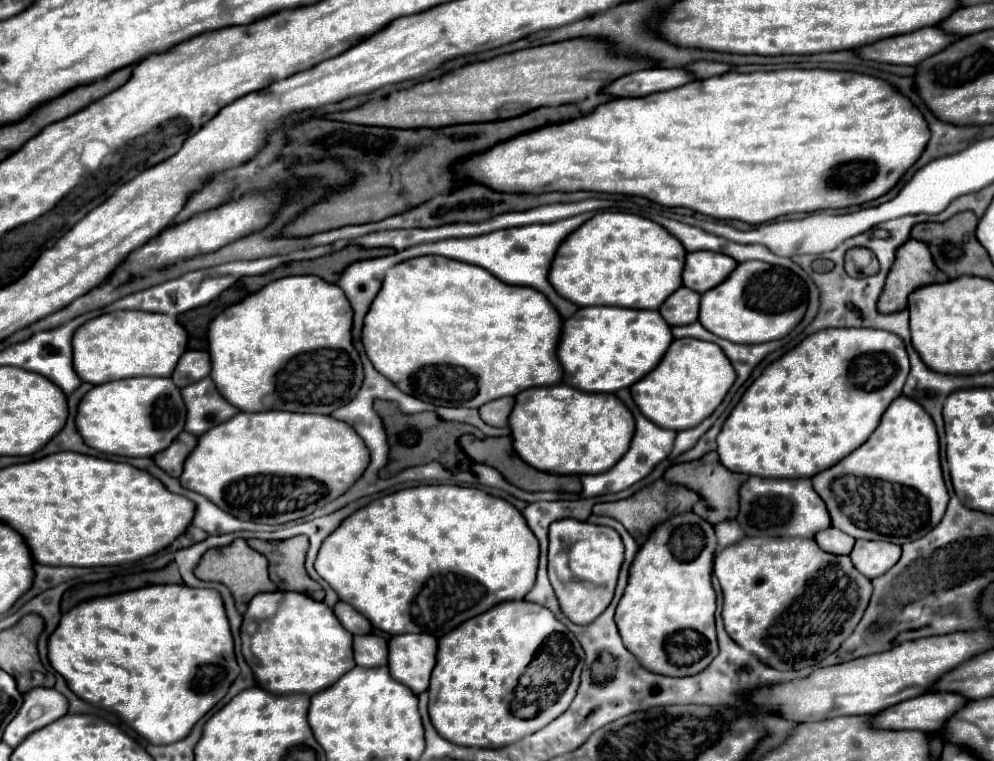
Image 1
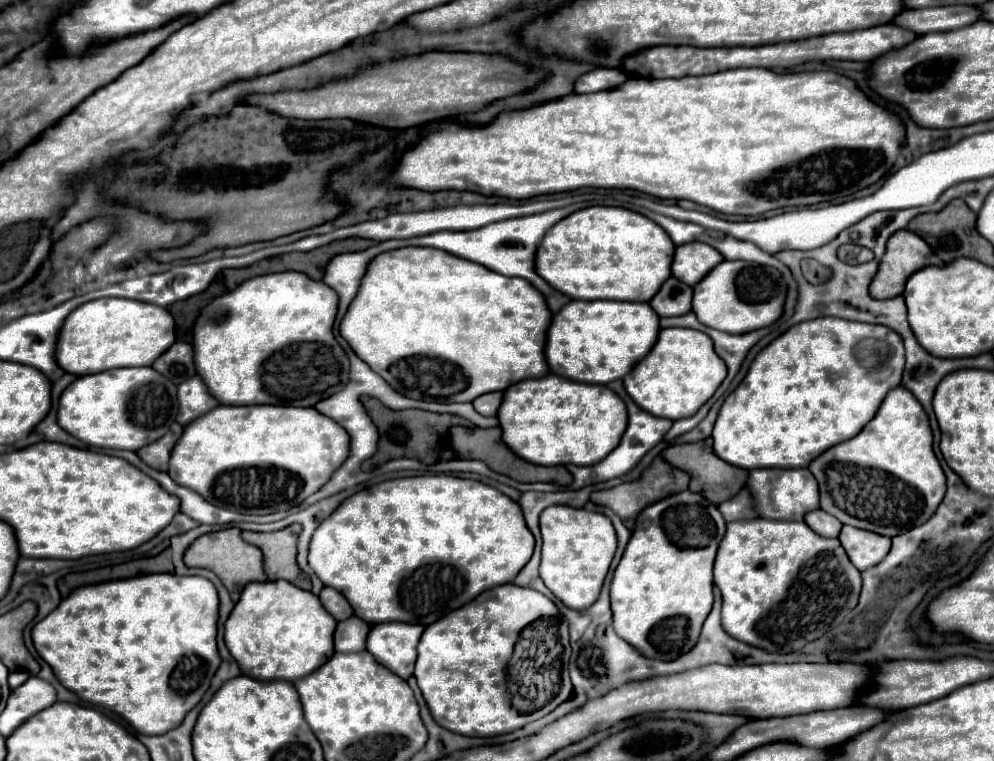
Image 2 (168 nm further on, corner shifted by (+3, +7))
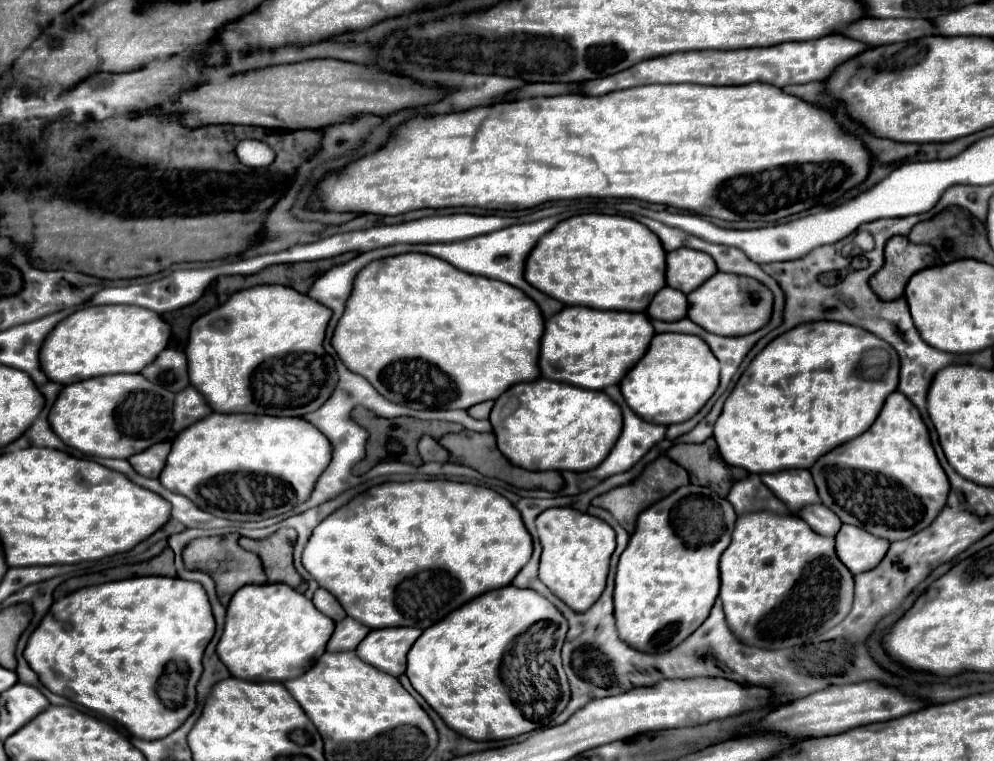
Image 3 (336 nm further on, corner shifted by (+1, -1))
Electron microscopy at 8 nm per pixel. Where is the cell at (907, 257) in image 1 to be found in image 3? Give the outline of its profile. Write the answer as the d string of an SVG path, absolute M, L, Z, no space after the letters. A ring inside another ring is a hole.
M896 235L888 239L884 265L870 277L870 287L880 299L894 301L904 295L908 279L930 265L936 265L936 251L932 245L914 245L906 237Z

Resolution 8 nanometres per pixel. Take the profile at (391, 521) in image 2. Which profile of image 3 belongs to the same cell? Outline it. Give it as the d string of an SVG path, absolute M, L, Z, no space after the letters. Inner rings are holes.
M426 479L426 481L404 481L404 483L394 483L394 481L386 481L382 485L374 485L364 493L358 493L354 499L350 499L344 507L336 509L334 513L330 513L310 535L304 551L302 551L302 565L306 567L306 571L318 581L320 587L324 587L326 591L330 591L340 605L344 607L344 611L364 623L370 629L380 629L380 627L398 627L398 625L410 625L410 627L420 627L426 629L430 625L434 625L436 621L440 621L442 617L446 617L450 611L454 611L456 607L464 605L466 601L492 591L492 589L500 589L512 583L512 579L518 575L520 567L524 567L528 563L532 555L532 537L528 535L524 521L520 519L520 513L516 511L516 507L502 497L500 493L496 493L490 487L484 485L474 485L474 483L460 483L460 481L448 481L448 479Z

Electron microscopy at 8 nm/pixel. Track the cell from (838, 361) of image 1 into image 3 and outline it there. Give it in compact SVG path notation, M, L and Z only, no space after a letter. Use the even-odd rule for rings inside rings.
M816 321L816 323L802 323L796 329L790 329L782 335L778 335L776 339L772 339L768 343L768 347L764 351L760 351L756 355L756 359L750 363L750 367L742 373L742 377L738 379L736 387L732 389L732 393L728 395L728 399L724 401L724 409L722 415L716 421L714 427L714 439L718 443L718 451L724 457L724 461L728 465L734 467L742 467L750 473L774 473L774 471L782 471L782 469L810 469L824 453L832 451L834 447L858 437L860 433L868 431L870 425L874 423L874 419L878 417L886 397L896 391L898 385L898 355L896 351L884 343L882 339L878 339L876 335L864 331L862 327L854 327L848 323L838 323L838 321Z

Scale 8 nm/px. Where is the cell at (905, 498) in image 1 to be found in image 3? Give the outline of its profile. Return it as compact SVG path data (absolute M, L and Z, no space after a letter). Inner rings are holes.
M900 391L886 397L886 403L868 431L822 455L810 469L820 501L830 507L842 523L856 525L868 533L898 541L922 531L942 511L950 483L932 449L928 429Z

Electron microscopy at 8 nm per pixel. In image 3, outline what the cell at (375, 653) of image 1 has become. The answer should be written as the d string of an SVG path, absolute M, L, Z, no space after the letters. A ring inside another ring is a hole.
M346 617L336 623L336 629L326 645L326 651L350 651L356 649L358 643L368 635L368 627L358 623L352 617Z

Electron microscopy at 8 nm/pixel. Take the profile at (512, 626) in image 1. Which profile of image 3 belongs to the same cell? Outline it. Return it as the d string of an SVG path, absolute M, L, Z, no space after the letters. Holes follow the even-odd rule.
M506 585L496 591L488 591L468 603L452 611L452 615L440 619L432 627L424 629L422 635L414 641L414 647L406 655L406 677L410 679L412 687L426 699L426 703L460 735L468 735L474 741L492 741L492 739L510 739L522 733L528 733L538 727L538 723L524 719L516 705L510 701L508 689L504 687L502 679L498 677L498 667L502 655L510 649L516 635L526 631L536 619L552 619L552 623L564 623L564 615L538 591L532 589L518 589L514 585Z

